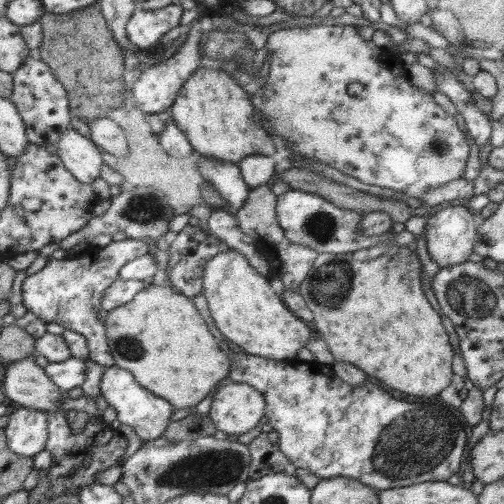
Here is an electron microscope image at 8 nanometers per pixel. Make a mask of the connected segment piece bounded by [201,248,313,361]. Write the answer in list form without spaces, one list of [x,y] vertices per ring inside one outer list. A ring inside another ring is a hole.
[[[228,248],[226,252],[220,252],[206,262],[204,273],[202,274],[201,292],[206,297],[206,304],[210,310],[210,316],[214,320],[214,326],[232,341],[236,346],[242,348],[248,355],[260,356],[280,361],[298,360],[296,355],[300,349],[309,344],[310,334],[313,330],[311,325],[294,316],[283,300],[280,299],[271,287],[270,278],[266,278],[258,273],[246,260],[246,257],[238,251]]]

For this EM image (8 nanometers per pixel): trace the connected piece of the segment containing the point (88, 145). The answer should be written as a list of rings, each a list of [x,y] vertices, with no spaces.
[[[69,127],[61,134],[55,146],[66,170],[69,170],[76,180],[91,184],[100,176],[103,164],[101,149],[88,137]]]

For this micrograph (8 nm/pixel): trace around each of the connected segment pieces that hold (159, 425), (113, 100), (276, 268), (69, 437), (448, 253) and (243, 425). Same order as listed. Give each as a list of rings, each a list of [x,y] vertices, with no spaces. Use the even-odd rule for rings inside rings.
[[[116,365],[105,367],[100,384],[101,396],[116,411],[118,422],[131,426],[143,442],[156,440],[171,423],[170,417],[174,409],[170,402],[142,388],[130,371]]]
[[[94,2],[94,5],[74,13],[45,12],[38,21],[43,28],[43,41],[36,54],[51,68],[58,82],[61,82],[66,89],[71,116],[76,116],[88,123],[95,118],[104,118],[113,108],[118,108],[122,104],[121,94],[125,89],[125,80],[123,79],[125,56],[108,28],[99,2]]]
[[[264,184],[249,191],[244,207],[239,208],[235,216],[238,220],[240,231],[252,236],[256,247],[266,257],[270,264],[272,275],[276,275],[283,282],[285,288],[299,292],[300,284],[308,276],[308,272],[310,272],[310,268],[312,268],[319,253],[306,246],[290,243],[286,239],[284,231],[278,225],[276,206],[276,194],[267,184]]]
[[[61,393],[61,409],[47,413],[47,441],[45,449],[53,456],[49,468],[51,488],[48,495],[58,496],[65,492],[84,490],[86,486],[94,484],[96,474],[112,466],[122,466],[122,456],[128,448],[128,441],[118,431],[110,427],[110,423],[104,422],[102,415],[96,416],[96,400],[91,396],[80,396],[76,399],[68,397],[67,393]],[[68,411],[86,411],[89,420],[82,432],[72,432],[65,414]]]
[[[454,206],[427,220],[425,233],[430,258],[440,269],[463,264],[473,254],[478,219],[470,208]]]
[[[230,382],[214,394],[207,412],[215,427],[226,434],[246,434],[265,415],[265,398],[245,382]]]

